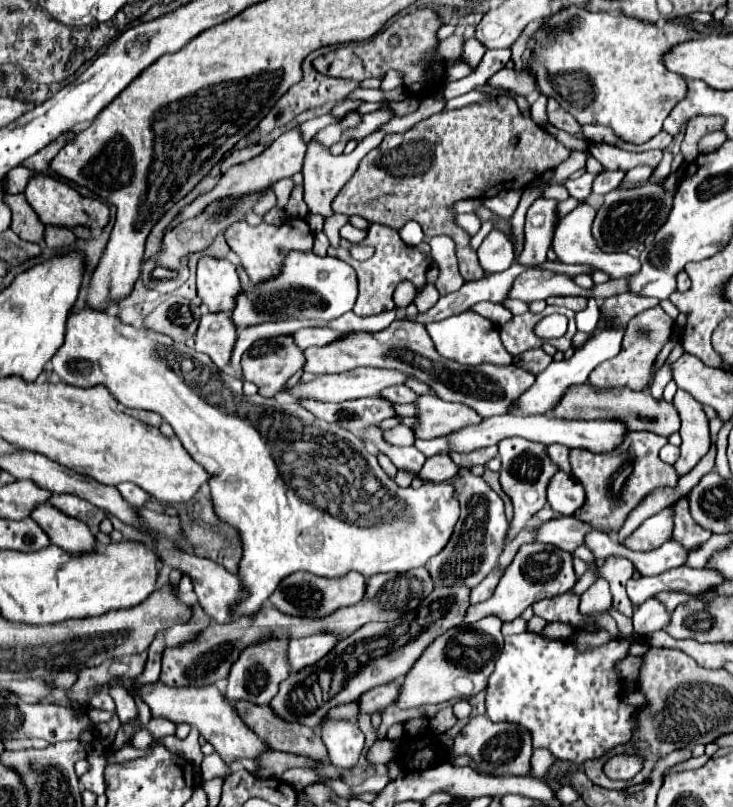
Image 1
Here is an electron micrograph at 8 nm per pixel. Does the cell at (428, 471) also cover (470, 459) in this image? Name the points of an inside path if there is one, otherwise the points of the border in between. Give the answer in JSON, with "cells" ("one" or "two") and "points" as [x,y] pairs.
{"cells":"two","points":[[450,456],[456,462],[456,465],[458,465],[458,467],[461,468]]}

